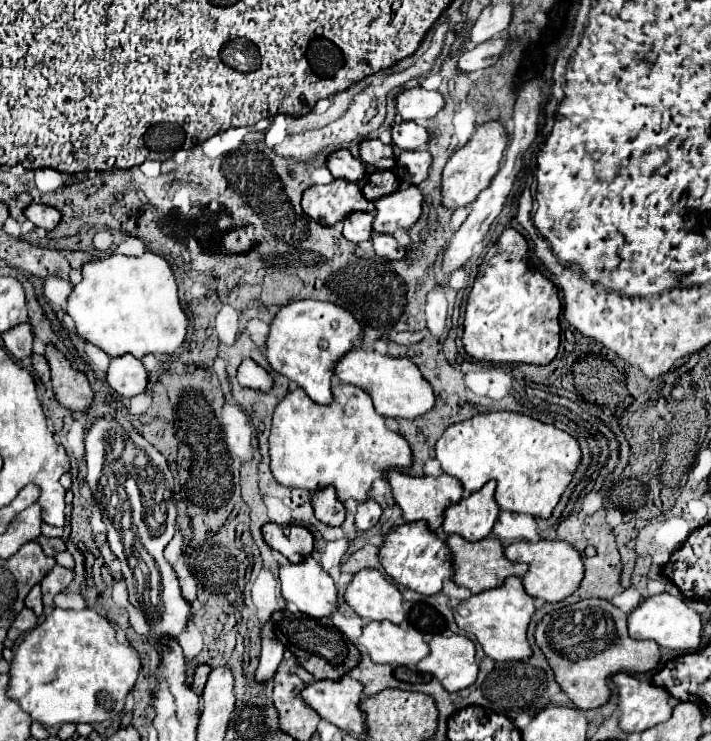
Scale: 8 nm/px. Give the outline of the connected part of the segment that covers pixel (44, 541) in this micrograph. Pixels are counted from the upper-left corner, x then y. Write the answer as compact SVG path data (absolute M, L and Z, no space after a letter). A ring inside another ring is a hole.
M40 535L38 541L40 541L40 545L42 545L42 549L44 549L44 553L46 553L48 557L56 557L56 553L66 551L66 543L64 543L62 539L50 539L50 537Z

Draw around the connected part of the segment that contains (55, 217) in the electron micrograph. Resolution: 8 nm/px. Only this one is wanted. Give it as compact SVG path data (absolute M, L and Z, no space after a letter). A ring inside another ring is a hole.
M32 203L30 207L26 207L24 215L36 227L44 227L46 231L52 231L60 223L60 211L54 207L48 207L48 205L40 205L40 203Z

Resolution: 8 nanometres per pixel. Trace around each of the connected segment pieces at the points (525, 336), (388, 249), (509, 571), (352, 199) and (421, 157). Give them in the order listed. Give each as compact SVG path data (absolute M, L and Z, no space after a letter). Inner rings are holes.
M508 227L478 267L464 317L462 341L466 353L492 363L516 361L548 365L560 345L560 311L558 287L528 265L526 239L516 229Z
M372 235L372 243L378 257L392 261L392 259L402 259L402 255L406 255L406 249L392 235Z
M450 535L446 539L452 555L454 555L454 583L460 585L460 587L466 587L470 589L472 593L482 593L486 589L494 589L494 587L500 587L504 583L504 579L516 575L516 577L522 577L526 573L526 565L522 563L512 563L506 559L504 555L504 547L502 543L494 537L494 535L488 535L484 537L482 541L466 541L462 539L460 535Z
M336 179L330 185L312 185L310 189L306 189L302 197L302 209L320 225L336 225L354 211L374 211L374 203L362 195L362 189L356 183Z
M420 149L402 151L398 155L396 175L400 181L418 187L422 181L428 179L430 167L432 167L432 155L428 151L420 151Z

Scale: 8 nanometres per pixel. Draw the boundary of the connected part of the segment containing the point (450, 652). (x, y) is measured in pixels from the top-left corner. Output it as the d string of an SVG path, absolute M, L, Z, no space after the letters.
M434 635L428 645L430 655L418 663L422 673L436 675L450 693L466 689L474 683L478 677L478 663L474 643L468 637Z

